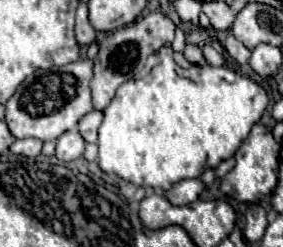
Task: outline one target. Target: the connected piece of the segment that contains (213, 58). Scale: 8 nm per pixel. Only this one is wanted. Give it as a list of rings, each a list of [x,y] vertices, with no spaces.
[[[205,46],[205,48],[203,48],[203,56],[205,56],[205,60],[207,60],[211,66],[223,66],[223,62],[225,62],[225,58],[223,58],[213,46]]]

